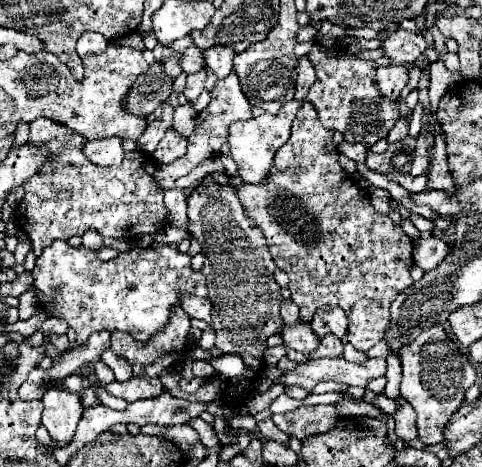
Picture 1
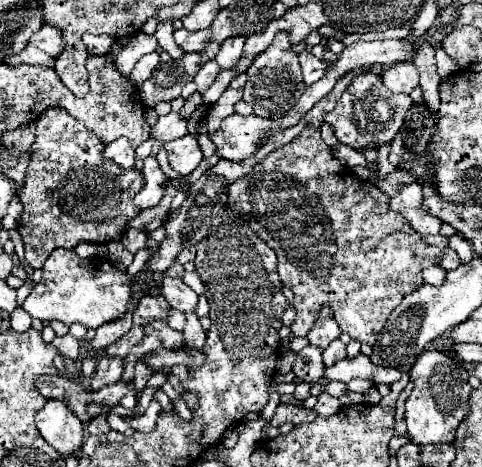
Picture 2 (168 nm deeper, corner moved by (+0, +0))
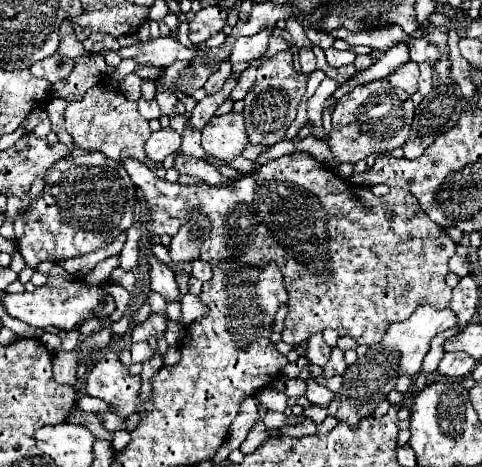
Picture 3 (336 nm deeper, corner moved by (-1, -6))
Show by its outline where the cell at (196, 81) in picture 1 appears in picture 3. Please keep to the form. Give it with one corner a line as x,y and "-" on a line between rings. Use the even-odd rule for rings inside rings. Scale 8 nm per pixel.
223,61
221,67
219,67
219,69
207,79
207,83
205,83
205,91
207,91
207,95
221,91
221,87
223,87
225,81
229,79
229,75
231,75
231,63
229,63
229,61

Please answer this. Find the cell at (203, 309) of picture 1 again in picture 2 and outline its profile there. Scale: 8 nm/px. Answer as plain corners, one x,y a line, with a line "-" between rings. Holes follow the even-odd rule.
166,275
160,287
160,293
168,299
168,303
176,311
182,311
182,313
190,313
198,305
198,295
190,287
186,287
182,279
172,279

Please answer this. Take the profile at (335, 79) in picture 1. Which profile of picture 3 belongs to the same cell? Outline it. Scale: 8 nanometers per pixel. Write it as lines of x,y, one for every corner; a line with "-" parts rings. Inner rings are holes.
377,79
355,87
335,105
333,127
327,141
331,155
339,163
355,165
357,161
367,159
373,153
387,153
397,147
403,147
409,139
413,111
415,107
411,97
397,87
391,87
387,79

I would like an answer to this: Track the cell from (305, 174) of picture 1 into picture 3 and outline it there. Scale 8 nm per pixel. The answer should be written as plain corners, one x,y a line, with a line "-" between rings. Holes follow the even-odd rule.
307,153
279,157
225,187
169,183
135,159
123,165
135,187
145,191
145,207
151,213
151,219
145,221
145,229
151,235
175,235
179,227
189,221
189,215
199,211
211,221
209,237
203,241
199,253
201,261
211,267
231,259
253,267
265,267
273,261
281,269
289,295
289,313
281,339
289,345
299,345
309,339
309,335
333,327
339,335
349,335
357,345
369,347
381,343
391,323
409,319
417,305
429,303
435,309
445,309
451,301
451,289
445,277
449,273
449,257
455,253
457,243
421,211
415,195
405,189
391,189
387,195
375,197
371,189
347,183

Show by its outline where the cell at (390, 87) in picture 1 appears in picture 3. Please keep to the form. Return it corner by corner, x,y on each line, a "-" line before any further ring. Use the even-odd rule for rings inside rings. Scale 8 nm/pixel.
407,61
397,71
393,71
393,75
389,75
389,83
393,87
401,87
409,95
417,91
417,79
419,79
419,65
415,61

